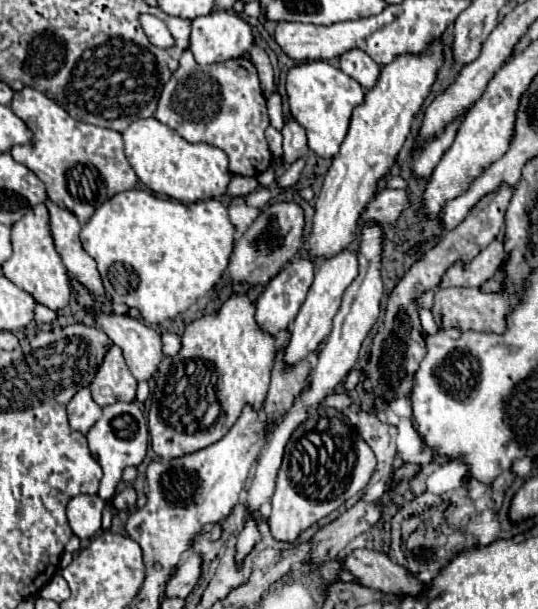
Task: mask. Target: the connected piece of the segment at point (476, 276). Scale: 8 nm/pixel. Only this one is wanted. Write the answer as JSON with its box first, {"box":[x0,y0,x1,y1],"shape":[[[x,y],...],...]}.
{"box":[439,239,503,287],"shape":[[[495,239],[487,249],[483,249],[473,261],[469,263],[455,263],[451,265],[439,287],[479,287],[481,283],[485,283],[501,265],[503,265],[503,243],[499,239]]]}

